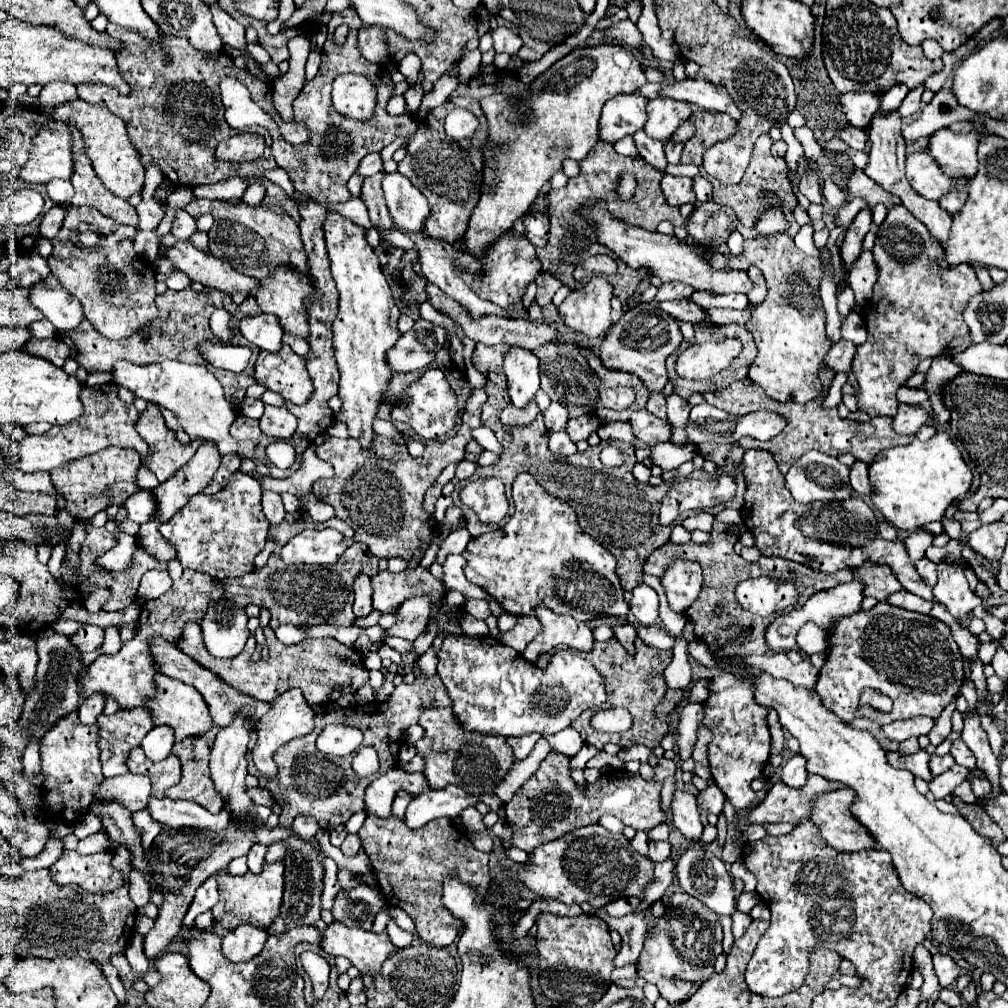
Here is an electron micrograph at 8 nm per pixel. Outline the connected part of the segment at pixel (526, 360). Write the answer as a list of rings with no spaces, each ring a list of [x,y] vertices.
[[[511,347],[511,353],[503,359],[503,371],[515,407],[523,407],[535,399],[535,393],[539,391],[539,359],[531,351]]]

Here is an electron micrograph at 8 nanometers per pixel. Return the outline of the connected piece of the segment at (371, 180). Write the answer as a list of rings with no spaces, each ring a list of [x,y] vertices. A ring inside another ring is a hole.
[[[379,171],[373,177],[367,177],[363,181],[363,189],[361,189],[361,199],[363,201],[383,201],[383,191],[381,191],[383,175],[385,175],[385,171]]]

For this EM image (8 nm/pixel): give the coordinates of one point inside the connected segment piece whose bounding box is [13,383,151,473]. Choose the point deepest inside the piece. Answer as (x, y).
(108, 422)

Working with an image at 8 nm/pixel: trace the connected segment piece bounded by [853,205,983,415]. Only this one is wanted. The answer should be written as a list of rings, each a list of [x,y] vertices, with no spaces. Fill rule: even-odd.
[[[903,205],[891,209],[885,221],[879,225],[873,255],[879,279],[875,283],[869,305],[863,309],[863,319],[871,337],[863,345],[857,345],[853,357],[853,373],[861,385],[861,393],[857,395],[859,407],[867,415],[895,415],[899,407],[897,389],[905,385],[905,381],[915,373],[917,365],[927,357],[937,357],[939,353],[943,353],[955,337],[965,337],[969,333],[963,321],[963,309],[967,307],[971,297],[983,291],[983,287],[971,265],[941,267],[937,263],[937,259],[943,257],[941,243]]]

